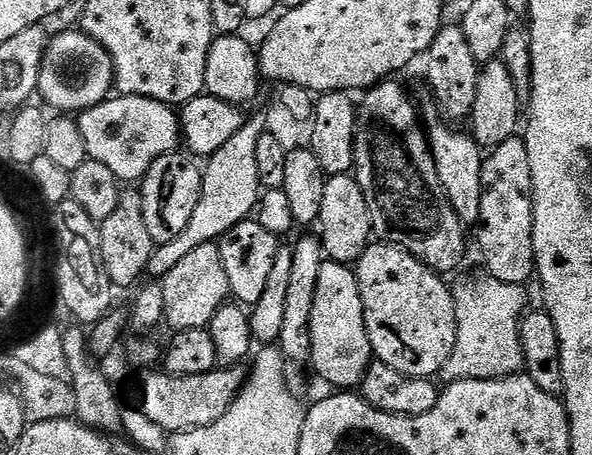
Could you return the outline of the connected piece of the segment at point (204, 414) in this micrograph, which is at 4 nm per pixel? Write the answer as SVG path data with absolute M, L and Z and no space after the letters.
M241 366L218 368L203 376L175 376L164 372L149 374L141 382L139 409L166 432L210 426L227 412L227 408L231 408L237 393L245 385L246 377Z

